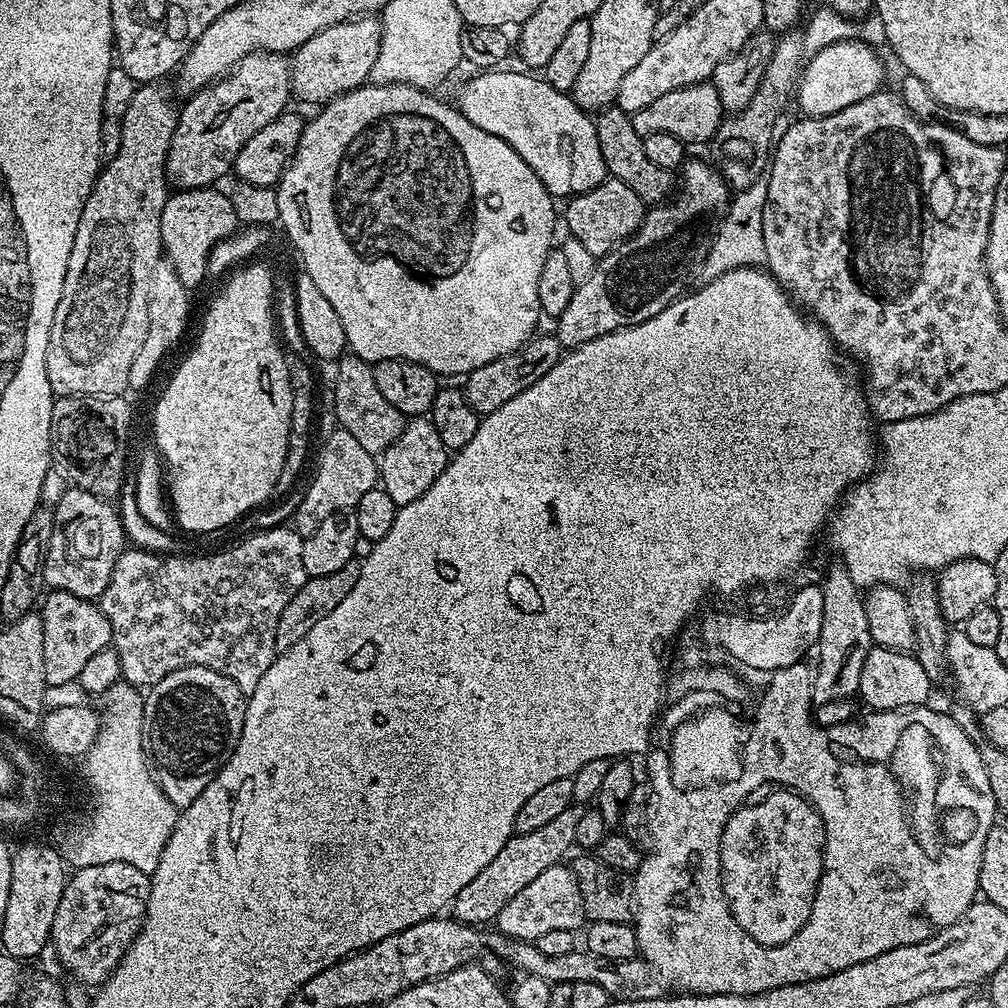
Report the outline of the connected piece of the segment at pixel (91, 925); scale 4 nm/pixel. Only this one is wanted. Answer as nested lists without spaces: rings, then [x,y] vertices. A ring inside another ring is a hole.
[[[106,862],[102,866],[77,868],[67,877],[62,890],[62,902],[58,902],[58,910],[54,913],[50,948],[56,951],[61,966],[72,975],[73,981],[85,986],[99,986],[111,976],[143,925],[151,885],[149,873],[135,866],[126,866],[126,862]]]

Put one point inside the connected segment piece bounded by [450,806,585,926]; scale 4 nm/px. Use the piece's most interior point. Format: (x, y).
(526, 854)

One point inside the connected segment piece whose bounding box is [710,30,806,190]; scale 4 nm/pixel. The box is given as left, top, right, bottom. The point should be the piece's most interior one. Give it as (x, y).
(741, 149)

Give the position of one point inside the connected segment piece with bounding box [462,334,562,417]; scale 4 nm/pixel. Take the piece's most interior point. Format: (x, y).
(487, 389)

